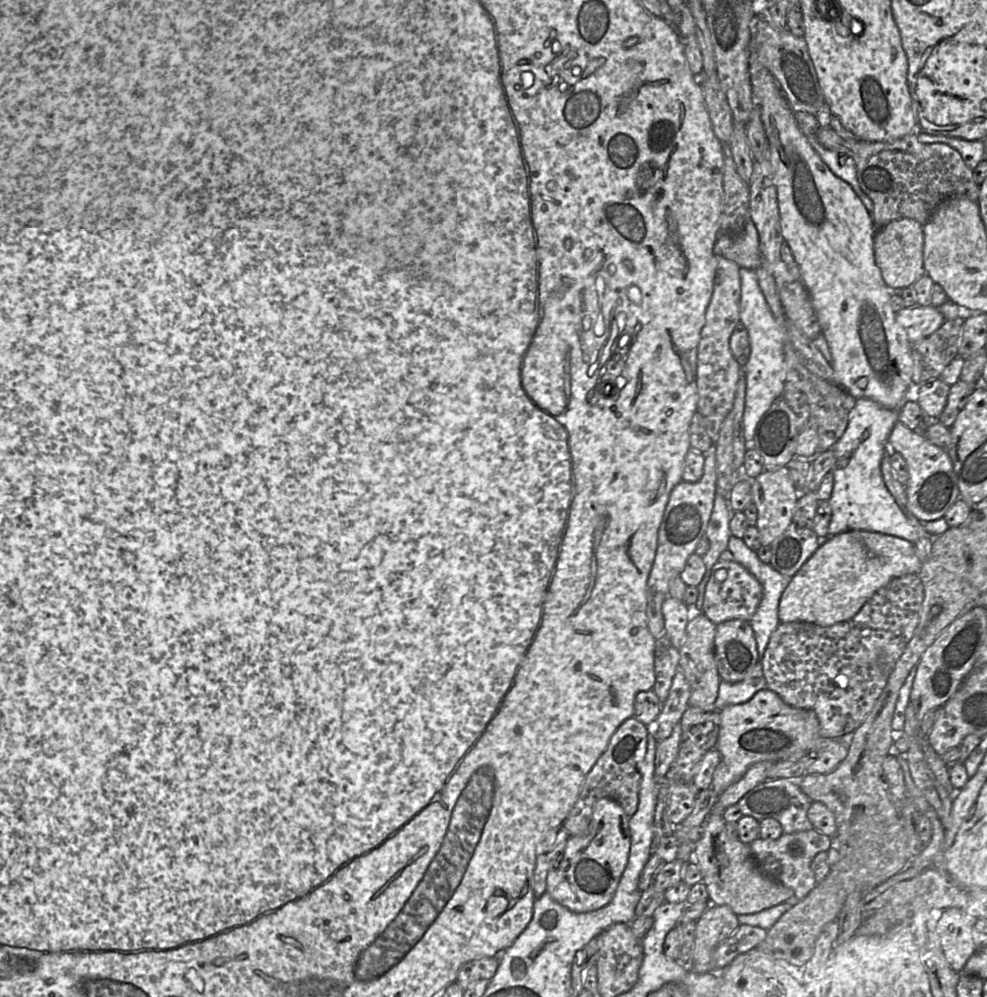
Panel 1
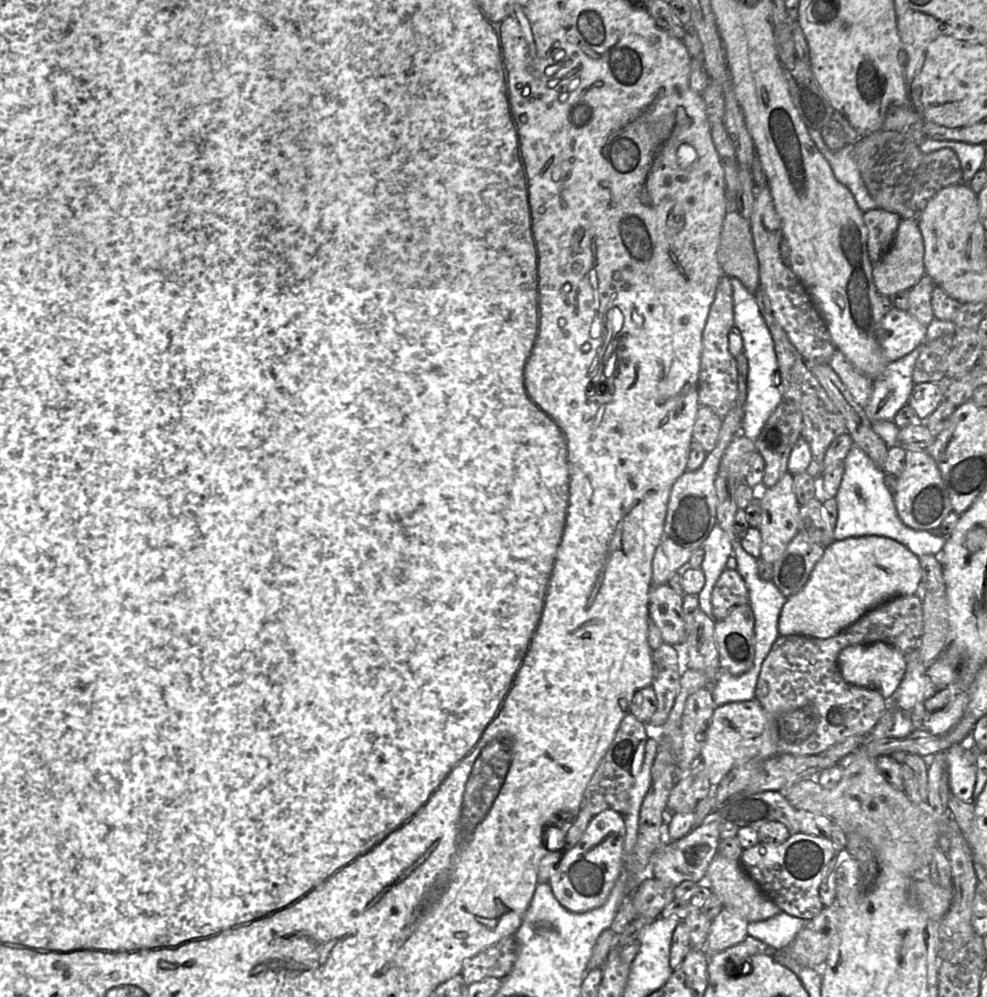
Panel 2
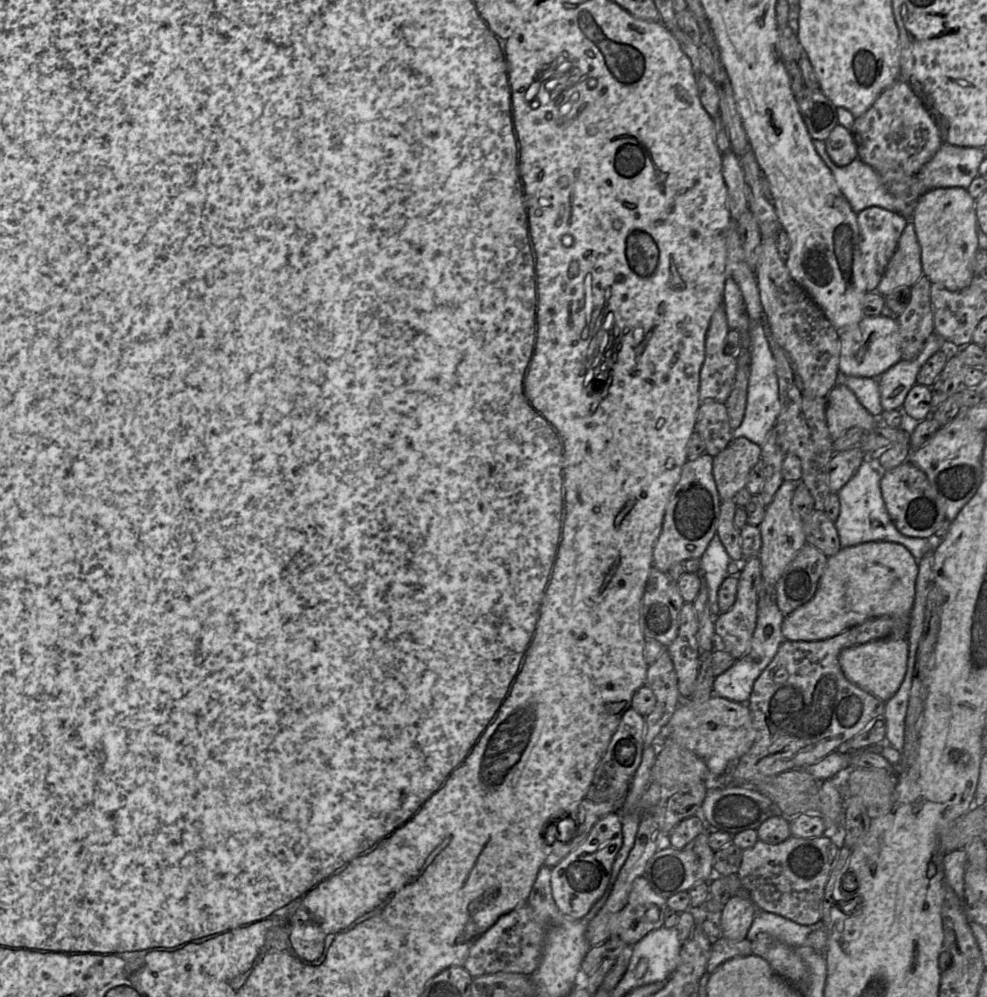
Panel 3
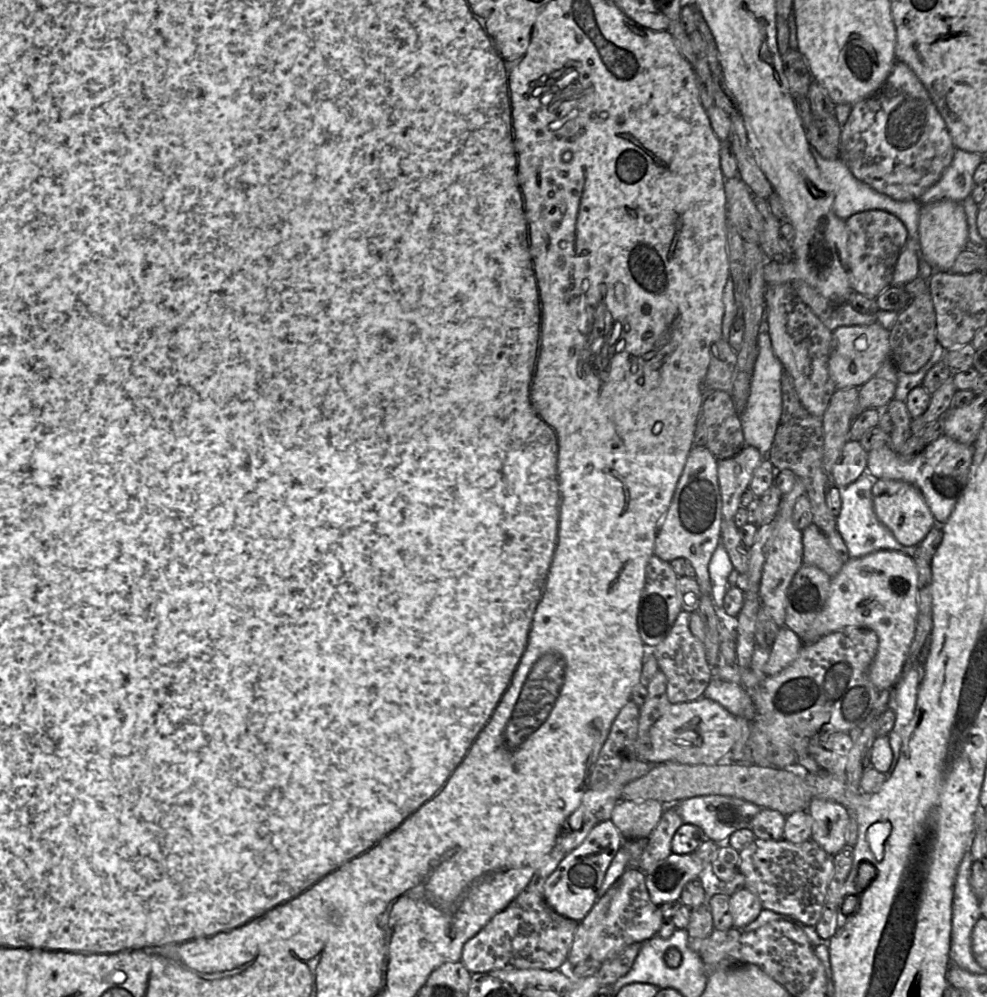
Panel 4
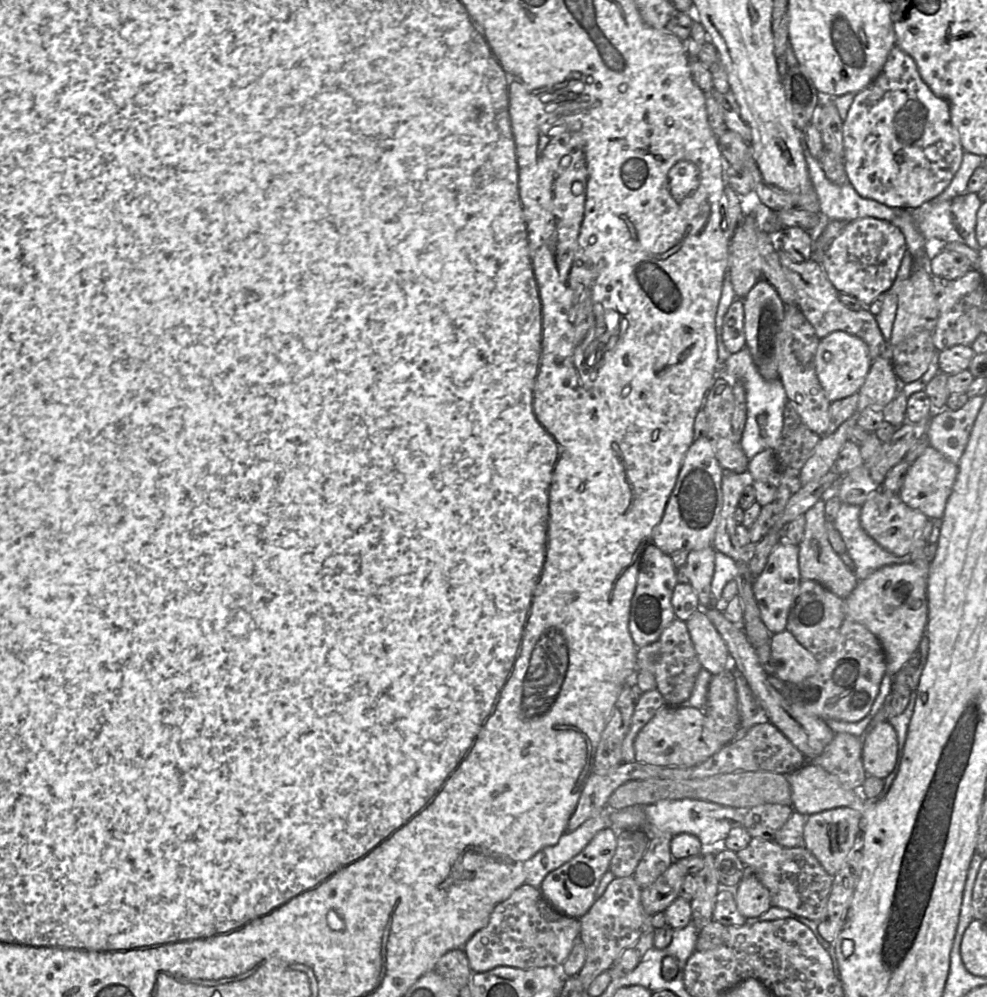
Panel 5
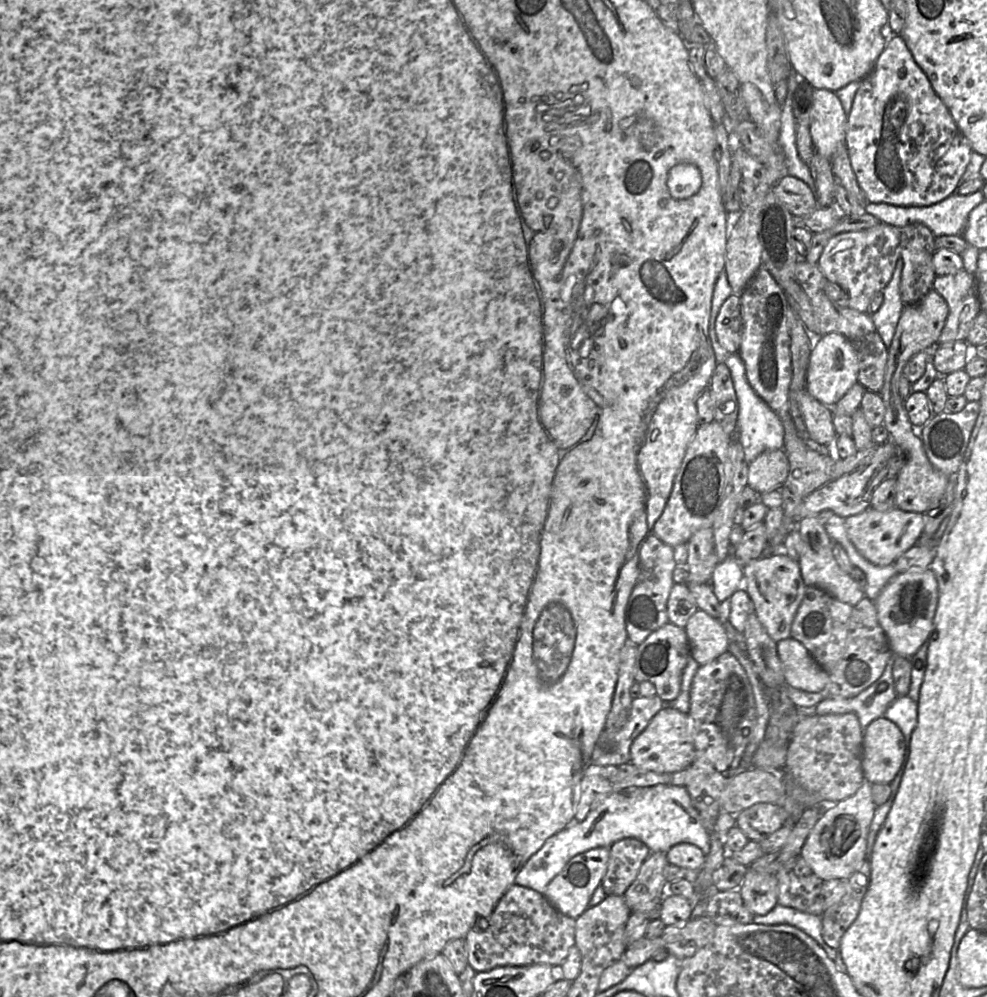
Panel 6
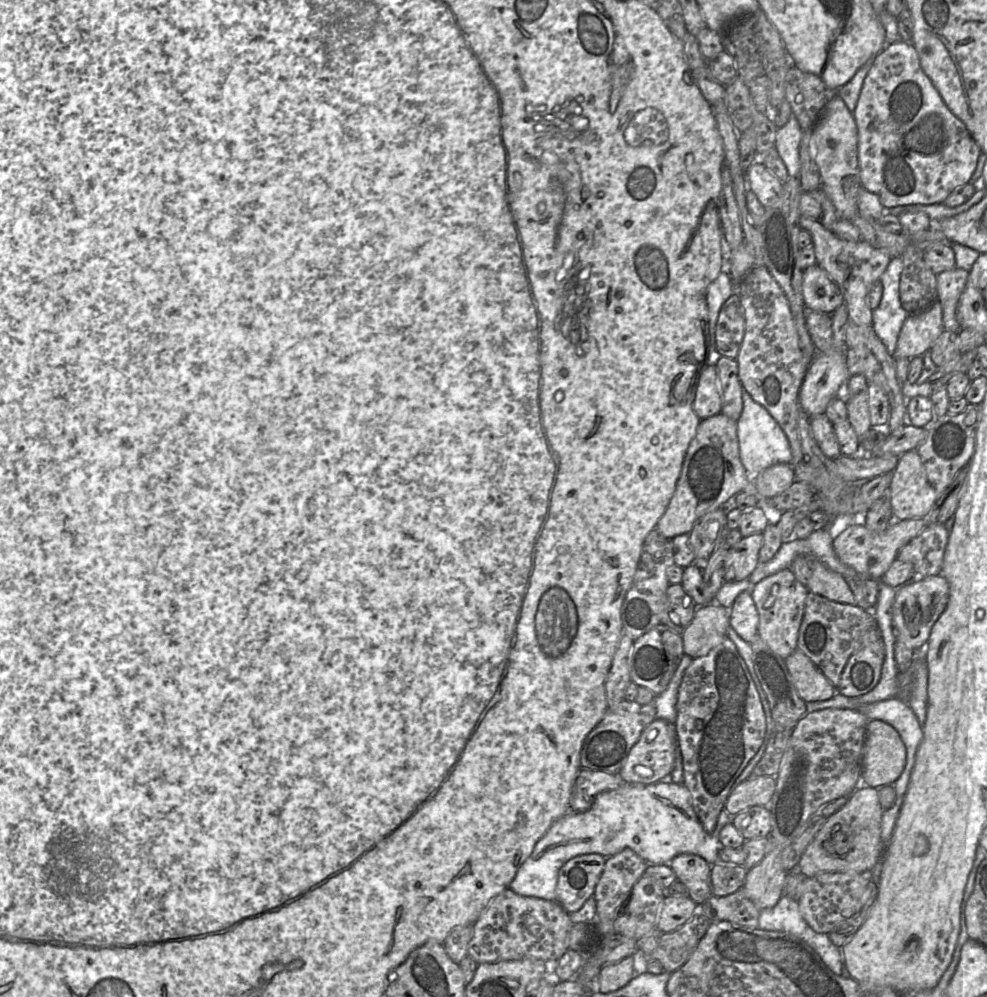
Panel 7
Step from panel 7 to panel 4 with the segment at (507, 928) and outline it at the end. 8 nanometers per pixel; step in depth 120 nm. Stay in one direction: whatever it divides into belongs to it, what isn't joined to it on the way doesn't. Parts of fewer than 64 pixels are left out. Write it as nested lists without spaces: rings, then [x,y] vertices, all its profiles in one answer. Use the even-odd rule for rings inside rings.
[[[523,890],[504,910],[497,913],[463,947],[461,962],[471,973],[487,973],[501,969],[564,970],[579,922],[554,911],[543,897]]]

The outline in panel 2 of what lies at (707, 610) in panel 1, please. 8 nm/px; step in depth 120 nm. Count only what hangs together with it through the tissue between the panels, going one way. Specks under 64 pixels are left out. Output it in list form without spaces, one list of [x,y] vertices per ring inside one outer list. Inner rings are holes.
[[[725,569],[712,591],[712,618],[723,620],[734,608],[746,603],[749,603],[749,592],[743,578],[737,570]]]

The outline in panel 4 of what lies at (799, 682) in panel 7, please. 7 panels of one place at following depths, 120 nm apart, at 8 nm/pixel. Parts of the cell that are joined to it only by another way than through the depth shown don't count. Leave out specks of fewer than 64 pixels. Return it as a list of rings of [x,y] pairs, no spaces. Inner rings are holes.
[[[788,627],[780,628],[764,667],[766,675],[775,675],[788,667],[799,655],[804,643]]]

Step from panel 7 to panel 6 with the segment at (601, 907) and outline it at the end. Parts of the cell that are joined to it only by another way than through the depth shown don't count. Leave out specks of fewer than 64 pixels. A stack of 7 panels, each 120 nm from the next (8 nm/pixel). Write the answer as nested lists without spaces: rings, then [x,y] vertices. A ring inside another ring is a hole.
[[[632,837],[612,844],[607,870],[601,882],[606,895],[623,896],[650,853],[646,844]]]

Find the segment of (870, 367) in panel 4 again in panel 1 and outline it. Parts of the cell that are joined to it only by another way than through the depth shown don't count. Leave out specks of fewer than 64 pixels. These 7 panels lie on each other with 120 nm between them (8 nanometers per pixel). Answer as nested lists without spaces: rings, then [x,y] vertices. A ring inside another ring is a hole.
[[[919,306],[904,308],[896,313],[896,321],[902,326],[911,344],[931,335],[945,322],[936,307]]]

